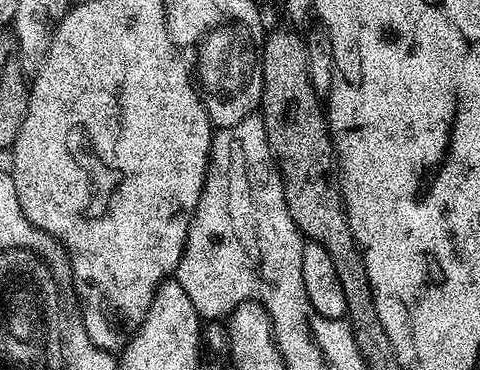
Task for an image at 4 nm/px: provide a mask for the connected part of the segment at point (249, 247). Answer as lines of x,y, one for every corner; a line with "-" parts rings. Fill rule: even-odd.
224,130
214,131
211,159
205,185
189,221
189,237
181,254
175,278
191,298
202,321
228,317
244,300
265,298
270,285
260,284
255,275
253,228
249,228
249,196
240,169
240,151

